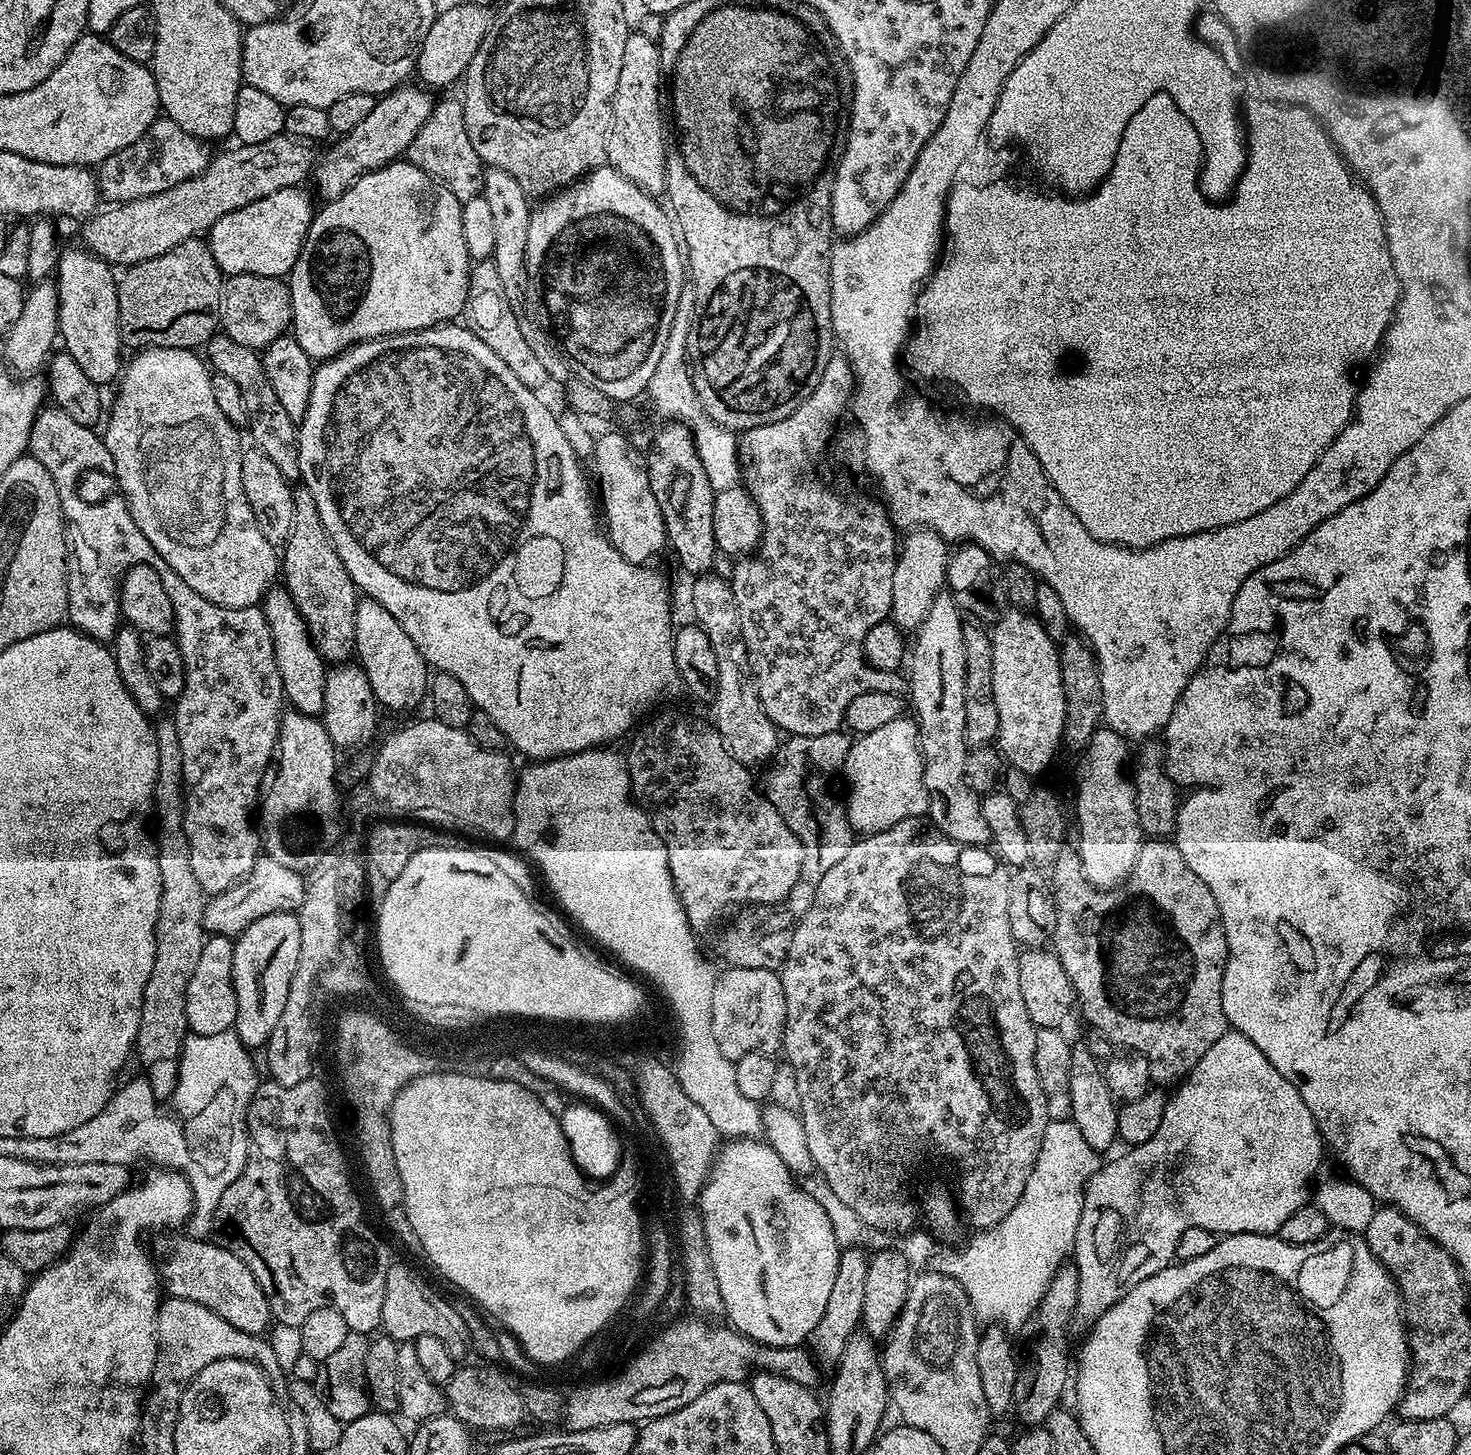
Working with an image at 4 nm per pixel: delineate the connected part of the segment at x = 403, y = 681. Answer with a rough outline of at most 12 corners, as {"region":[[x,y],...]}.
{"region":[[356,601],[354,652],[392,712],[425,699],[430,665],[378,602]]}

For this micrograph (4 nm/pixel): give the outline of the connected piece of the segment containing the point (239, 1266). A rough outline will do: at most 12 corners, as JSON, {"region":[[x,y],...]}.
{"region":[[160,1234],[162,1288],[263,1335],[268,1299],[219,1242]]}

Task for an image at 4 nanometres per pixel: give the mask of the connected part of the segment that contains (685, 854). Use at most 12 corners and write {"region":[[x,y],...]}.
{"region":[[709,721],[626,751],[688,925],[779,905],[802,842]]}

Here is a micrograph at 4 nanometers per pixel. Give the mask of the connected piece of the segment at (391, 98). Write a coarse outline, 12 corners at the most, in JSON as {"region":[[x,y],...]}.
{"region":[[431,91],[383,93],[321,160],[315,195],[337,200],[359,176],[407,153]]}

